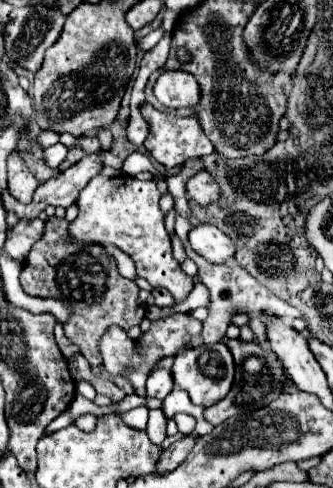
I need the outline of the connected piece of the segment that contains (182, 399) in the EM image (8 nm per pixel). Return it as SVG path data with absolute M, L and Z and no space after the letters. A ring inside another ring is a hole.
M173 388L171 394L167 394L167 398L163 398L161 410L165 412L165 418L173 418L175 412L189 412L193 416L197 416L197 414L203 412L203 408L197 408L197 406L191 404L189 396L181 394L181 388Z

